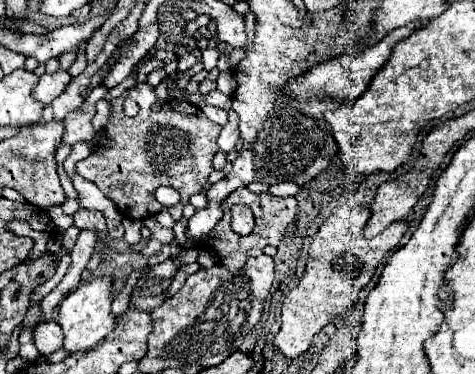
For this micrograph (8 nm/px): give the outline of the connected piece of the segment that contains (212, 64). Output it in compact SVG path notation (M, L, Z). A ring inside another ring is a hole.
M219 47L207 48L205 51L202 51L202 62L205 71L210 72L216 68L216 62L220 56L219 51Z

